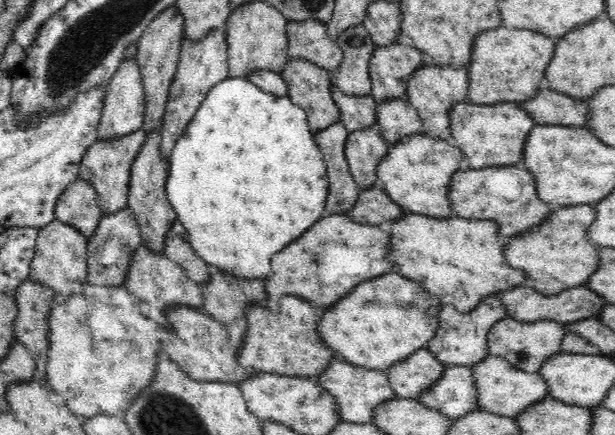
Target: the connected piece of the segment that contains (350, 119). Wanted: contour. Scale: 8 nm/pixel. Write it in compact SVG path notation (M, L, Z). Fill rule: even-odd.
M334 78L332 80L332 97L338 106L341 122L349 133L368 126L376 126L377 101L371 95L348 95L336 87Z

